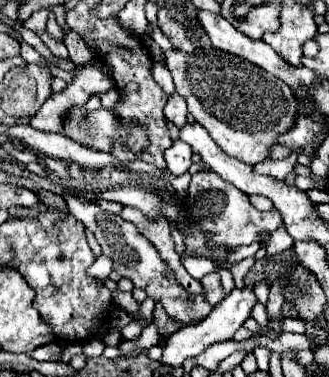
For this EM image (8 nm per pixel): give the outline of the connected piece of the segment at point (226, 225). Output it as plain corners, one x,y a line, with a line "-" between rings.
202,171
192,175
188,193
198,193
198,217
190,217
206,235
208,235
208,247
226,247
234,249
240,245
250,245
250,243
262,243
262,233
276,231
282,227
282,217
278,215
276,209
262,213
254,209
248,201
248,195
242,193
238,187
232,183
224,181
218,173
214,171

